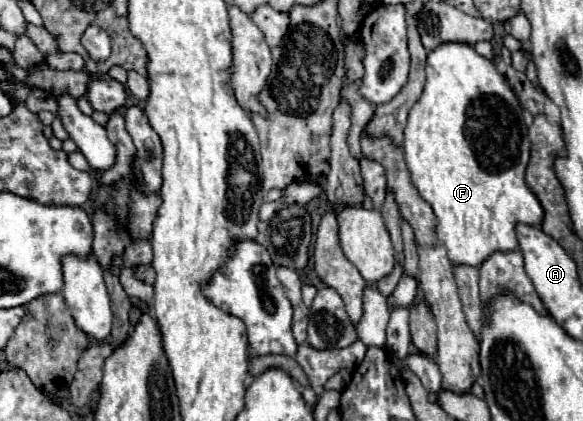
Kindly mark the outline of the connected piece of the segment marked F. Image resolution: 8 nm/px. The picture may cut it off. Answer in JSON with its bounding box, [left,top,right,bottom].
[404,41,544,267]

